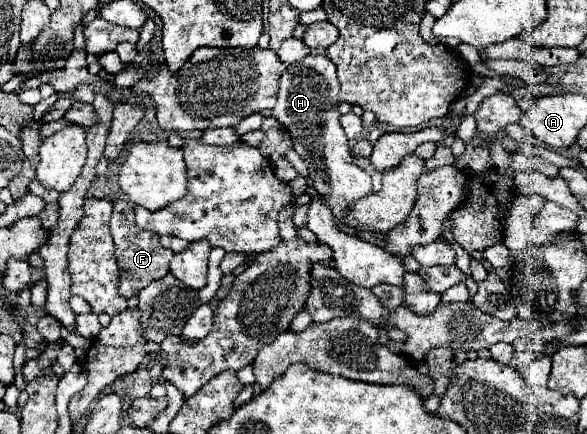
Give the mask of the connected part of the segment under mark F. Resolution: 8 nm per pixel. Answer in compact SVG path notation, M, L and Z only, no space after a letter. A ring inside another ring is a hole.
M123 200L115 202L113 216L111 216L111 232L113 232L113 240L115 240L115 248L117 248L119 268L121 268L121 272L125 272L129 276L121 282L121 294L125 294L125 298L131 298L133 294L137 294L139 290L149 286L153 280L159 280L169 274L169 262L173 258L173 252L161 246L157 234L137 228L133 204L123 202Z

